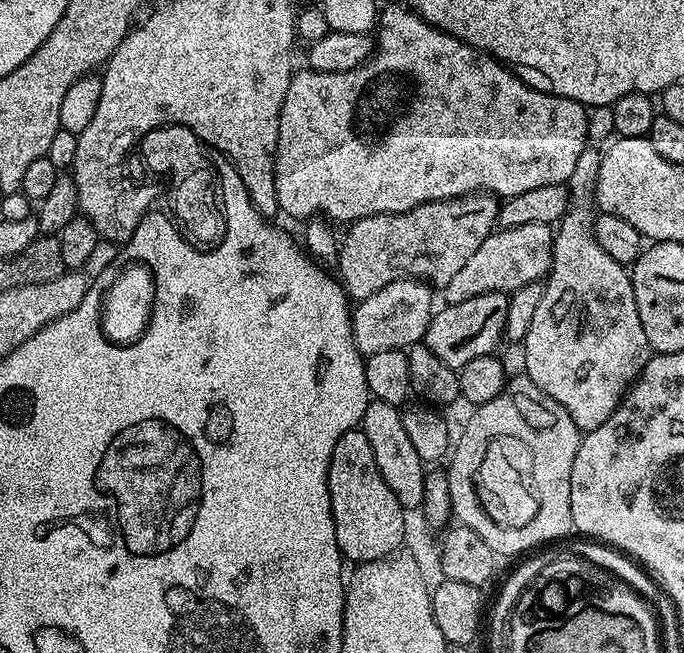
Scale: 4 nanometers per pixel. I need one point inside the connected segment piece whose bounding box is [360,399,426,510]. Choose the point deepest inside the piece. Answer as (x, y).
(401, 468)

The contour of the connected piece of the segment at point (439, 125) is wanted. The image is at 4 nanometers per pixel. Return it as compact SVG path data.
M400 3L400 4L392 4L392 5L390 5L390 6L389 6L389 8L388 8L388 9L386 9L386 10L385 10L385 12L384 12L384 9L383 9L383 11L381 11L381 12L380 12L380 13L379 13L379 16L378 16L378 20L379 20L379 23L380 23L380 24L381 24L381 25L382 25L382 27L381 27L381 28L380 28L380 29L379 29L379 32L380 32L380 31L381 31L381 32L380 32L380 40L379 40L379 36L378 36L378 43L377 43L377 44L376 44L376 45L375 45L375 48L374 48L374 55L373 55L373 57L372 57L372 59L371 59L371 60L367 60L367 61L366 61L366 63L365 63L365 64L363 64L363 65L362 65L362 66L358 66L358 67L357 67L357 68L355 68L355 69L354 69L354 70L346 70L346 71L345 71L345 72L314 72L314 71L311 71L311 70L303 70L303 71L304 71L304 72L300 72L300 71L297 71L297 72L296 72L296 73L295 73L295 75L293 75L293 77L292 77L292 81L291 81L291 82L290 82L290 86L289 86L289 87L288 87L288 89L287 89L287 90L286 90L286 98L285 98L285 99L284 99L284 105L283 105L283 106L282 106L282 110L281 110L281 111L280 111L280 137L279 137L279 138L278 138L278 146L277 146L277 147L276 147L276 177L275 177L275 178L274 178L274 186L275 186L275 187L276 187L276 193L277 193L277 194L278 194L278 202L279 202L279 203L280 203L280 212L281 212L281 213L283 213L283 215L285 215L285 214L286 214L286 215L288 215L288 216L293 216L293 218L294 218L294 219L296 219L296 220L300 220L300 222L304 222L304 221L307 221L307 220L308 220L308 219L309 219L309 218L311 218L311 217L315 217L315 216L316 216L316 215L317 215L317 214L319 214L319 215L320 215L320 216L321 216L321 217L324 217L324 218L327 218L327 219L328 219L328 220L329 220L329 221L332 221L332 222L336 222L336 220L344 220L344 221L343 221L343 222L351 222L351 221L353 221L353 220L361 220L361 219L362 219L362 218L366 218L366 217L367 217L367 216L377 216L377 215L378 215L378 214L390 214L390 213L391 213L391 212L405 212L405 211L406 211L406 210L414 210L414 206L422 206L422 205L423 205L423 204L425 204L425 203L426 203L426 202L434 202L434 201L435 201L435 200L450 200L450 199L452 199L452 198L458 198L458 197L459 197L459 196L468 196L468 195L469 195L469 194L471 194L471 192L491 192L491 193L492 193L492 195L493 195L493 196L495 196L495 197L497 197L497 198L507 198L507 197L510 197L510 196L513 196L513 195L514 195L514 194L525 194L525 193L526 193L526 192L527 192L527 191L528 191L528 190L533 190L533 189L537 189L537 188L538 188L538 186L554 186L554 185L555 185L555 184L561 184L561 185L563 185L563 184L564 184L564 183L565 183L565 182L567 182L567 180L568 180L568 179L569 179L569 178L570 178L570 174L574 174L574 166L578 166L578 158L582 158L582 154L583 154L583 153L584 153L584 151L585 151L585 150L586 150L586 149L587 149L587 148L588 148L588 147L589 147L589 144L590 144L590 141L589 141L589 138L588 138L588 118L589 118L589 113L588 113L588 112L587 112L587 111L586 111L586 108L585 108L585 105L583 105L583 104L580 104L580 103L578 103L578 102L577 102L577 100L571 100L571 99L570 99L570 98L566 98L566 97L565 97L565 96L558 96L558 95L555 95L555 94L553 94L553 93L552 93L552 92L551 92L551 91L548 91L548 90L545 90L545 92L539 92L539 90L538 90L538 89L536 89L536 88L531 88L531 86L530 86L530 85L528 85L528 84L527 84L527 82L526 82L526 81L524 81L524 80L519 80L519 78L518 78L518 77L516 77L516 76L515 76L515 74L516 74L516 75L517 75L517 73L516 73L516 72L515 72L515 71L513 71L513 69L512 69L512 68L511 68L511 67L508 67L508 66L505 66L505 65L504 65L504 64L503 64L503 63L501 63L501 61L499 61L499 60L497 60L497 59L496 59L496 57L494 57L494 56L490 56L490 55L488 55L488 53L487 53L487 52L479 52L479 51L478 51L478 49L477 49L477 48L472 48L472 47L471 47L471 46L469 46L469 45L468 45L468 44L463 44L463 43L462 43L462 41L460 41L460 40L459 40L459 39L458 39L458 38L454 38L454 37L453 37L453 36L451 36L451 34L450 34L450 33L448 33L448 32L444 32L444 31L443 31L443 30L442 30L442 29L440 29L440 28L436 28L436 27L435 27L435 26L433 26L433 25L432 25L432 24L427 24L427 22L426 22L426 21L424 21L424 19L423 19L423 18L421 18L421 16L419 16L419 15L418 15L418 13L417 13L417 12L413 12L413 11L411 11L411 10L409 10L409 9L408 9L408 8L407 8L407 7L405 7L405 5L404 5L404 4L403 4L403 3Z

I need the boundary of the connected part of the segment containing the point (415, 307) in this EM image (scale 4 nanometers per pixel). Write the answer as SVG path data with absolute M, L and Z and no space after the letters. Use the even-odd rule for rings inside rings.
M409 278L390 282L390 286L382 286L382 290L370 294L370 298L359 301L350 315L354 342L361 356L367 358L395 348L408 350L413 344L421 343L434 315L431 291L425 281Z

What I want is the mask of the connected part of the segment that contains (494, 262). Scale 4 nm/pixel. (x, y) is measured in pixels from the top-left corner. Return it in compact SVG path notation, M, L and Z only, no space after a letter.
M551 224L514 226L513 228L500 228L493 231L492 235L478 246L478 251L466 261L466 266L450 278L448 284L443 285L444 300L449 304L466 302L466 298L478 298L478 294L487 292L511 293L514 288L521 288L530 282L547 277L552 267L552 237L554 228Z

